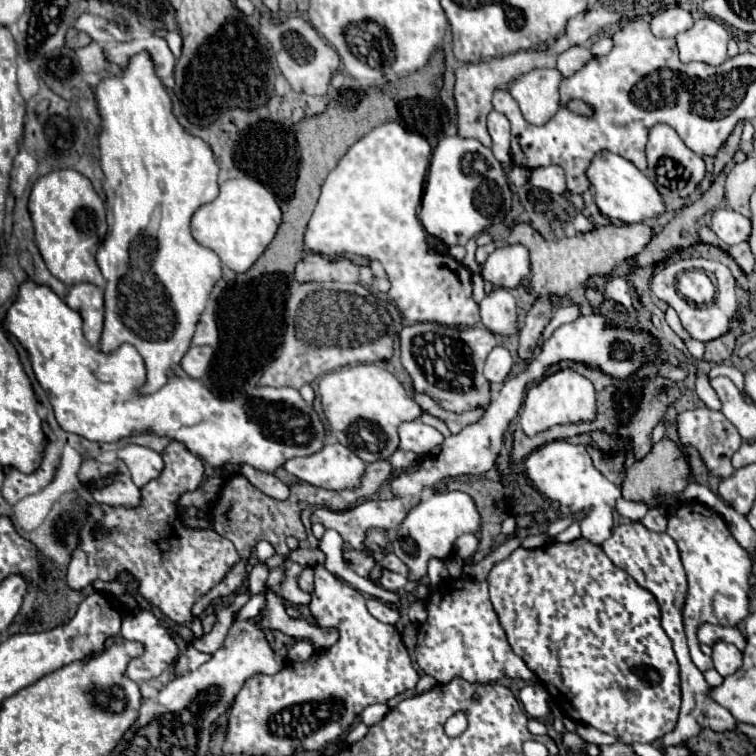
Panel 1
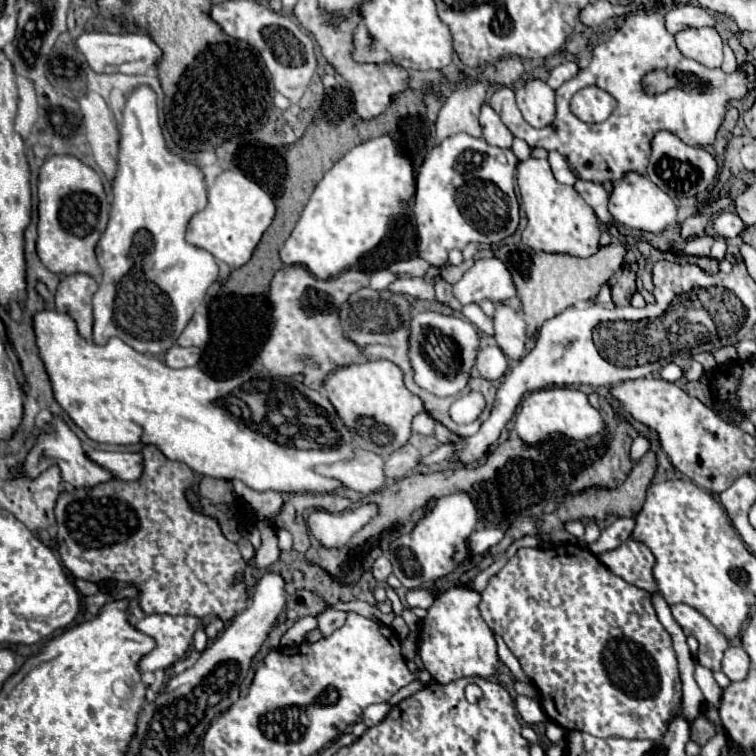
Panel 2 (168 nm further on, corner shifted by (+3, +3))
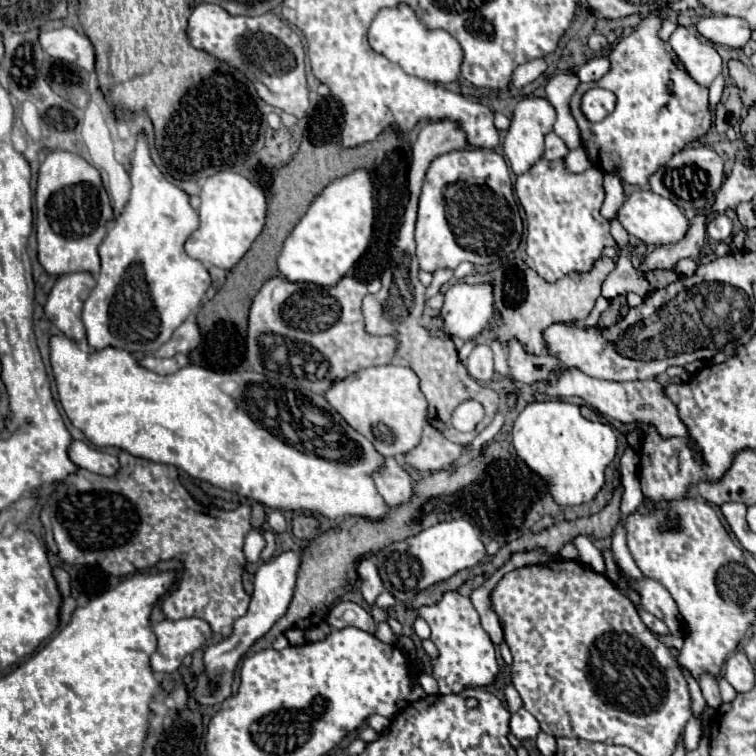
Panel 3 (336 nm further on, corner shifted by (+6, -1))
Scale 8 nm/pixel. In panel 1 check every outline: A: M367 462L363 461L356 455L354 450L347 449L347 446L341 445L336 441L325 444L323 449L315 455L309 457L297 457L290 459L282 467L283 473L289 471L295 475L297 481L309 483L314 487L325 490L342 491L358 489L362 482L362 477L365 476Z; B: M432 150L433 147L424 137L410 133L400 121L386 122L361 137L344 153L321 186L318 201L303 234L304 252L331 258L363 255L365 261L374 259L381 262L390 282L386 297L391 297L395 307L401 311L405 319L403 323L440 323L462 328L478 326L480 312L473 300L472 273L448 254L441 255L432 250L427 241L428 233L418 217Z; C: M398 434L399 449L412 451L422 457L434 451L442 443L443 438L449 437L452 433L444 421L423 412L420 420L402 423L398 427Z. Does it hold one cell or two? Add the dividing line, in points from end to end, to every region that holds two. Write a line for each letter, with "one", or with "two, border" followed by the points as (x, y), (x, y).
A: one
B: one
C: two, border (419, 420), (433, 426), (443, 437)

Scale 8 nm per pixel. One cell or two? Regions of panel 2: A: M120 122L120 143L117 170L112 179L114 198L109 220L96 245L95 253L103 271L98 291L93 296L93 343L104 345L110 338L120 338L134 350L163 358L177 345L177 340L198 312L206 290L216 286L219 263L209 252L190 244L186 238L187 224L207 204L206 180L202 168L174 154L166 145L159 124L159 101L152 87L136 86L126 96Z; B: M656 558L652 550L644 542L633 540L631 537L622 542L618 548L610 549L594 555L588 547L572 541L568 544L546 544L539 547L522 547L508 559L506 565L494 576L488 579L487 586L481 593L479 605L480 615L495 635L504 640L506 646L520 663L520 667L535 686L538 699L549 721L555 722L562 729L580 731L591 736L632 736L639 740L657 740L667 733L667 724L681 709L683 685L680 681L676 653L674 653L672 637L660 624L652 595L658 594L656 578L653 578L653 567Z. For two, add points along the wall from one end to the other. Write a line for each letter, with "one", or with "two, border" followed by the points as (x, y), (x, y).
A: one
B: two, border (597, 555), (611, 571), (629, 583), (645, 589), (651, 595)

